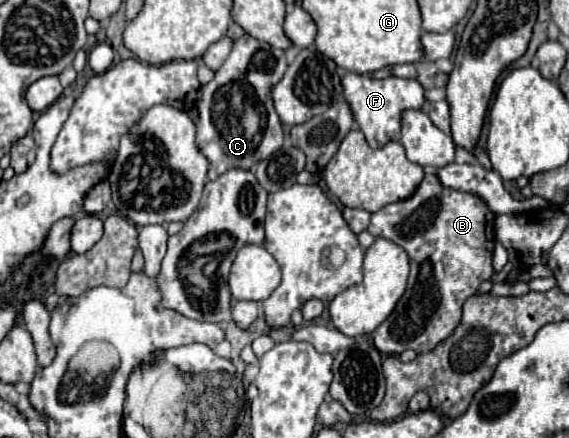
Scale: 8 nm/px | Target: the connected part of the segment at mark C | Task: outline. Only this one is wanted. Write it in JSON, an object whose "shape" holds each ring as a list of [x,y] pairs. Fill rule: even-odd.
{"shape":[[[242,35],[238,41],[234,41],[232,53],[216,71],[214,79],[202,87],[202,99],[198,103],[200,119],[196,125],[196,145],[210,163],[210,181],[234,167],[252,169],[256,163],[268,159],[282,147],[284,131],[270,95],[284,71],[284,51],[274,49],[250,35]]]}

